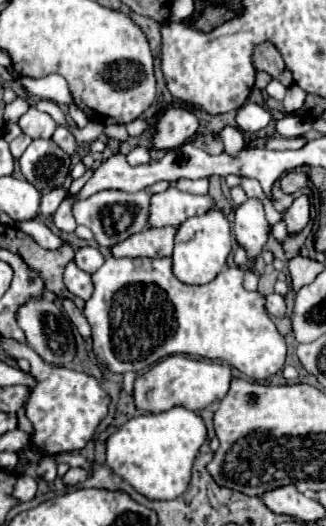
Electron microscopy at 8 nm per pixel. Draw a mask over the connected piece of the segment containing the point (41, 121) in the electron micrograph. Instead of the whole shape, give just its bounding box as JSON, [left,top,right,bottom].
[18,107,58,139]

